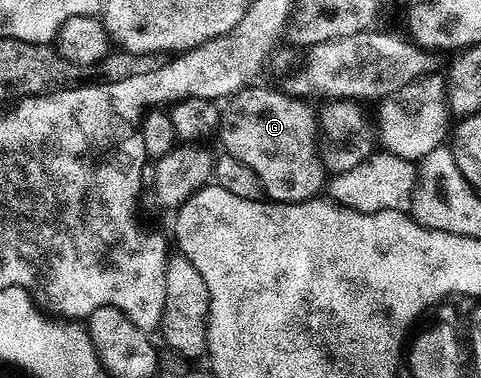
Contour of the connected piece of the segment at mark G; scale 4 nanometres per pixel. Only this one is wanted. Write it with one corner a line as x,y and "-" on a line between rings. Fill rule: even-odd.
249,87
241,88
239,93
232,94
227,98
226,104
223,106
220,114
220,123
218,126
218,137
220,133
220,141
223,152
230,154
234,159
239,159
241,163
246,163
246,167
250,167
250,171
254,171
254,175
258,175
258,180
261,181
264,188
264,195
267,200
275,203
277,201
311,201
317,196
316,193
325,188
326,174
323,166
320,164
318,158
318,117
305,100
295,98
291,95
287,95
285,92
274,93
270,89
248,89

